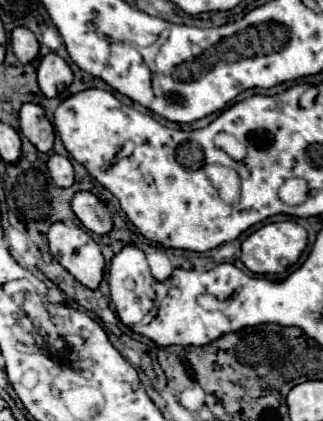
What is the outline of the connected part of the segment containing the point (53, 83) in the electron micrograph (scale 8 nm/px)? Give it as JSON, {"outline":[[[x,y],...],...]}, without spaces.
{"outline":[[[49,53],[41,59],[37,67],[37,81],[45,97],[57,97],[71,85],[73,73],[59,55]]]}

